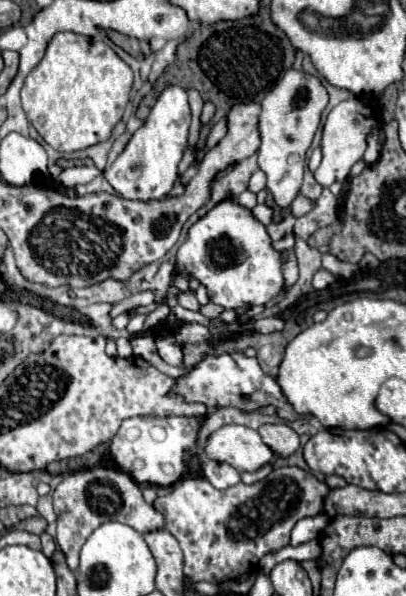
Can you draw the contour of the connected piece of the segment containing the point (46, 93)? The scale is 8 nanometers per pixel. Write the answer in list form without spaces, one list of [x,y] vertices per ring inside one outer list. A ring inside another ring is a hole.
[[[55,33],[45,57],[27,75],[21,103],[29,123],[53,149],[73,153],[109,139],[129,103],[133,73],[101,37]]]

